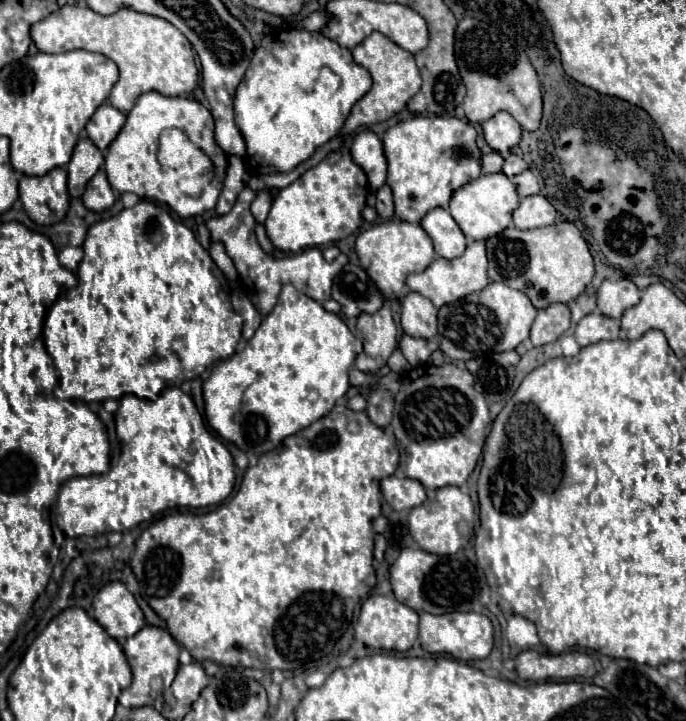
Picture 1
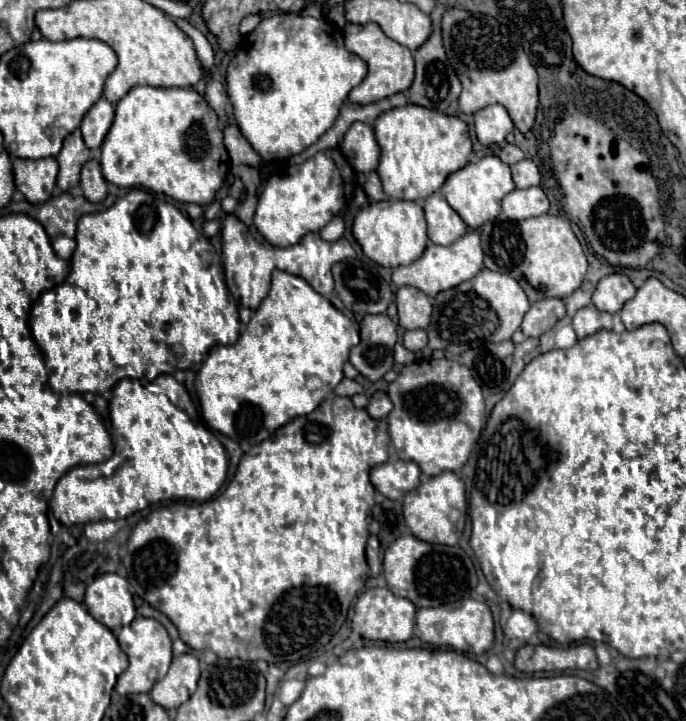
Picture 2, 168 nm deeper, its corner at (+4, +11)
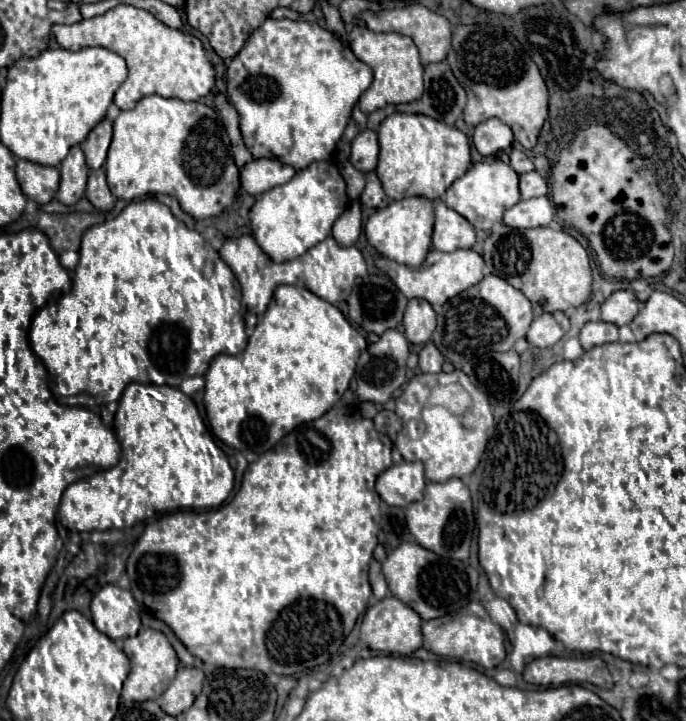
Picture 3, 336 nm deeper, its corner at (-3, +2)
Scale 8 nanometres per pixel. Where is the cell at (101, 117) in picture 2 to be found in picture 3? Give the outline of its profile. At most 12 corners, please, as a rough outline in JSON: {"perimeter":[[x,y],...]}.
{"perimeter":[[106,118],[82,144],[90,170],[106,162],[112,122]]}

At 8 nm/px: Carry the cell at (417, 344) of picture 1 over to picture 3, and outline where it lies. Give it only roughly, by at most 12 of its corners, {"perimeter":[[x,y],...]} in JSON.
{"perimeter":[[432,342],[420,350],[420,370],[442,370],[440,350]]}

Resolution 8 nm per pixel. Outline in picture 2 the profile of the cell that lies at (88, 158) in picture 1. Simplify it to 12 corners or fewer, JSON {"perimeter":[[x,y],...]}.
{"perimeter":[[75,129],[57,155],[57,187],[79,185],[81,167],[91,159],[81,131]]}

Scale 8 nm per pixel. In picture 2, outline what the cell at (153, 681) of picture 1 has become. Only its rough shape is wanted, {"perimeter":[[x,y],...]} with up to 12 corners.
{"perimeter":[[139,615],[121,629],[129,667],[119,695],[149,693],[171,663],[171,637]]}

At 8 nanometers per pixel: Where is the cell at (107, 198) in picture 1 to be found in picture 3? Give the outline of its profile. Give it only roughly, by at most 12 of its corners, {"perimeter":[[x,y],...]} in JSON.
{"perimeter":[[92,170],[86,196],[102,212],[112,210],[104,170]]}

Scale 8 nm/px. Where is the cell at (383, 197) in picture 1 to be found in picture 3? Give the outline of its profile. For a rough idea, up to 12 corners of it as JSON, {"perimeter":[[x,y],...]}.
{"perimeter":[[366,174],[360,202],[368,208],[384,208],[390,202],[378,176]]}

